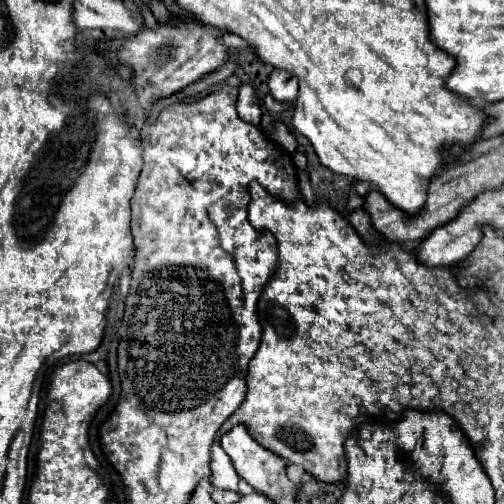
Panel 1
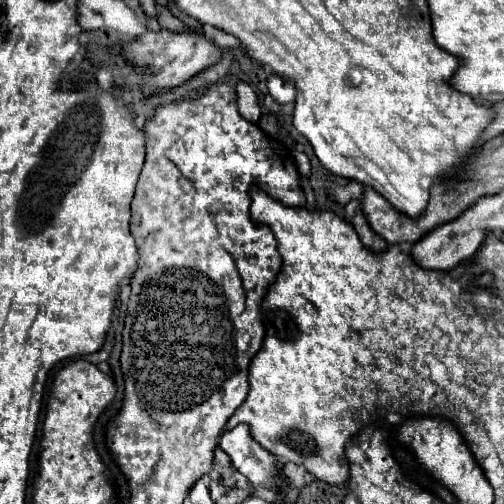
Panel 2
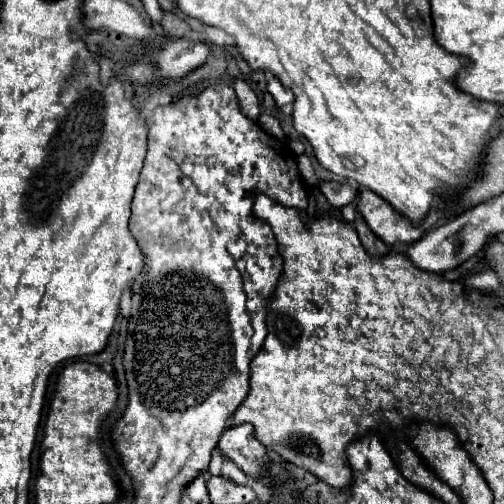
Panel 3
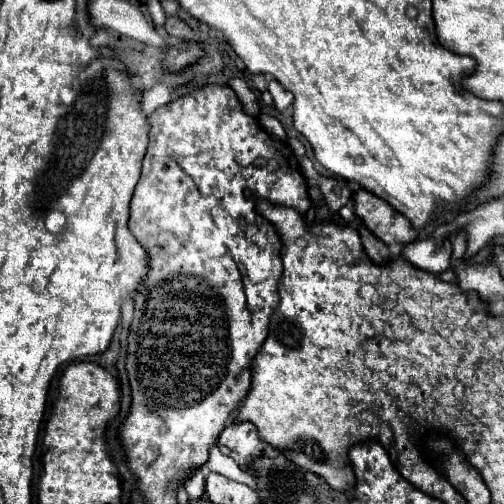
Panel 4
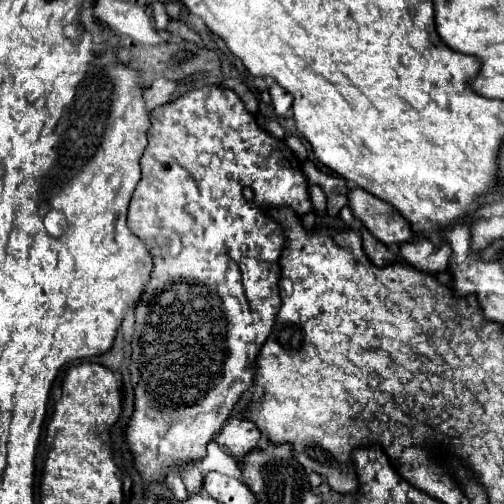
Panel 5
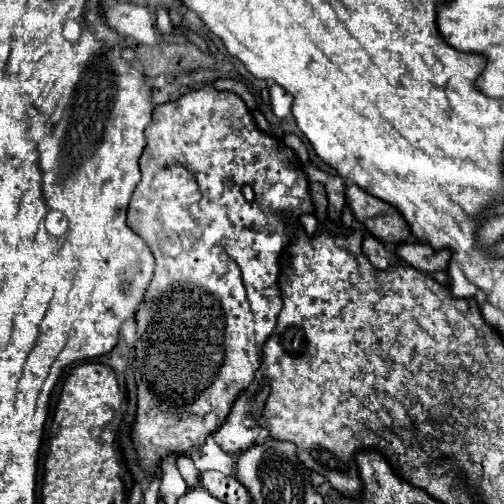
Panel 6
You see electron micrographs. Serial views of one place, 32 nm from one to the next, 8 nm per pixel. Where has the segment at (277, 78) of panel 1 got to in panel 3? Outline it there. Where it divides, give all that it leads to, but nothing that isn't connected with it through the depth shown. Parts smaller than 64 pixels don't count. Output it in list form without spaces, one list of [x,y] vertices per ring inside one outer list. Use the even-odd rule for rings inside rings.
[[[270,78],[268,92],[272,94],[272,98],[276,100],[276,104],[280,108],[284,108],[284,106],[288,106],[288,104],[294,102],[294,92],[290,88],[284,88],[284,84],[280,84],[280,80],[276,80],[276,78]]]

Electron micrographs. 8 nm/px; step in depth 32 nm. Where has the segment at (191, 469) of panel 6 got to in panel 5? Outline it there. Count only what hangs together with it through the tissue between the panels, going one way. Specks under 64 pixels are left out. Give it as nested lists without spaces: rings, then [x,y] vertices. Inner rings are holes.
[[[186,466],[182,468],[182,480],[184,480],[184,486],[188,490],[188,494],[198,494],[202,490],[202,472],[196,468],[196,466]]]

